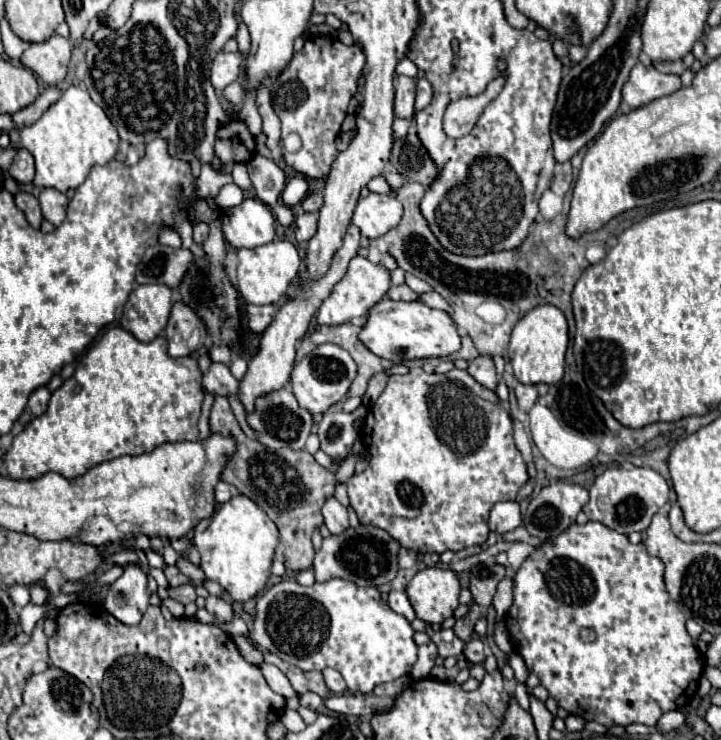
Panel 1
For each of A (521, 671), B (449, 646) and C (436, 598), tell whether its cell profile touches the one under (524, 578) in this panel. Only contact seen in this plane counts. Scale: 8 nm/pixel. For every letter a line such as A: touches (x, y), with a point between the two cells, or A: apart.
A: touches (523, 660)
B: apart
C: apart

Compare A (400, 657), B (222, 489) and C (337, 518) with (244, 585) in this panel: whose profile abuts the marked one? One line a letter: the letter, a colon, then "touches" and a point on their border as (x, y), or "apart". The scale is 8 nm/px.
A: touches (261, 591)
B: touches (228, 499)
C: apart

